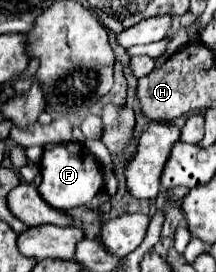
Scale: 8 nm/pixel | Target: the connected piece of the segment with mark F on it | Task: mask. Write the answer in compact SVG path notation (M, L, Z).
M80 143L46 145L40 171L42 183L38 185L38 193L50 207L58 211L68 211L78 205L90 203L102 189L102 169L98 167L96 159L88 153L88 149Z

